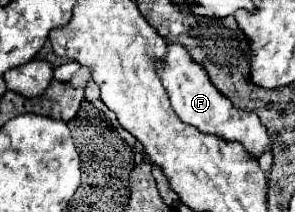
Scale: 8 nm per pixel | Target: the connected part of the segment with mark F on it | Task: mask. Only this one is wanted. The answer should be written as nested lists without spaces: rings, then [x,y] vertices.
[[[168,43],[168,55],[164,63],[158,61],[158,73],[162,77],[164,89],[168,91],[172,109],[176,115],[188,123],[194,125],[200,133],[220,137],[222,141],[238,141],[242,143],[244,151],[248,151],[254,159],[258,159],[264,151],[270,149],[270,135],[266,127],[260,123],[258,115],[254,111],[238,109],[232,105],[228,97],[224,97],[212,83],[206,73],[206,69],[198,63],[194,63],[188,55],[188,51],[182,45],[172,45]]]

